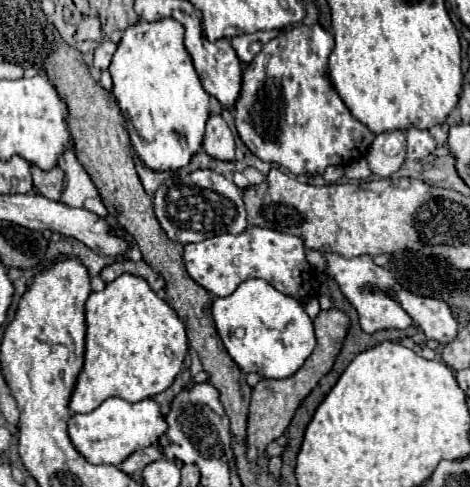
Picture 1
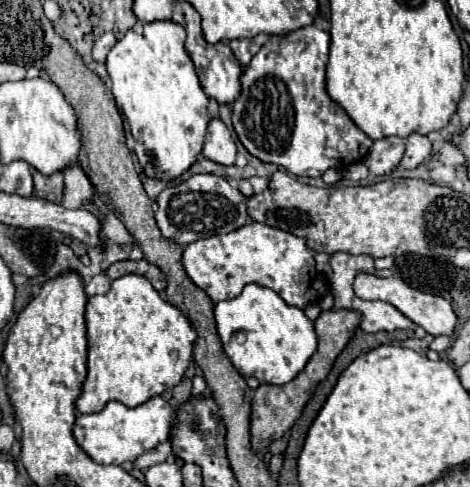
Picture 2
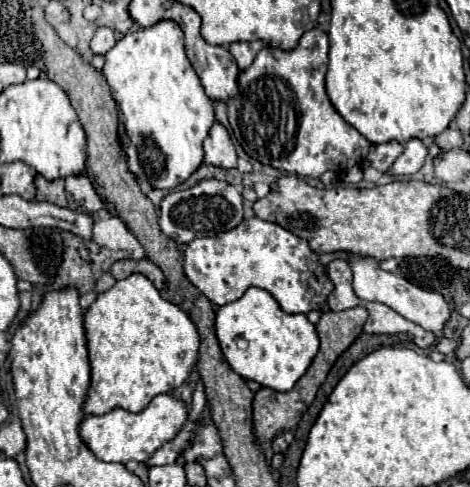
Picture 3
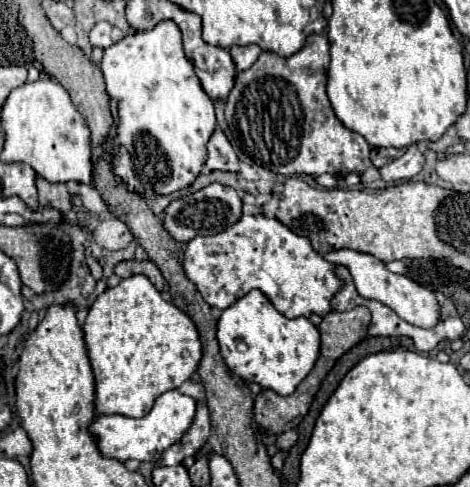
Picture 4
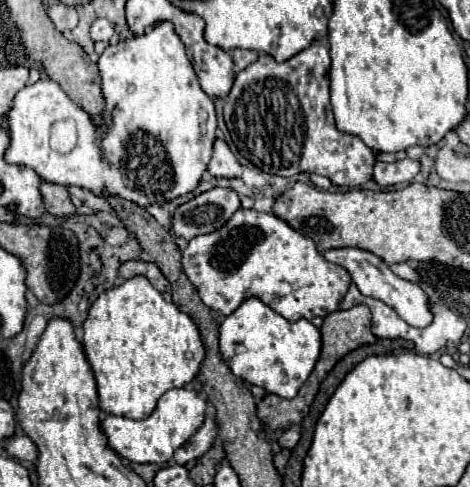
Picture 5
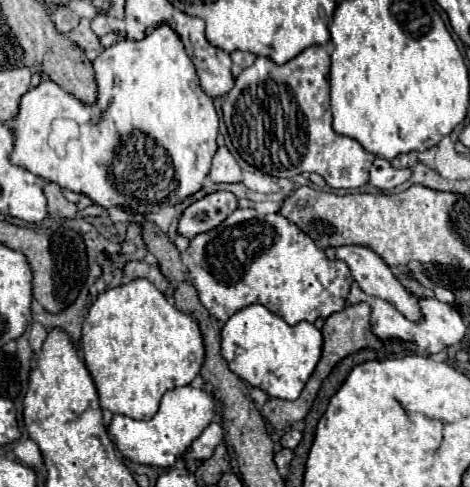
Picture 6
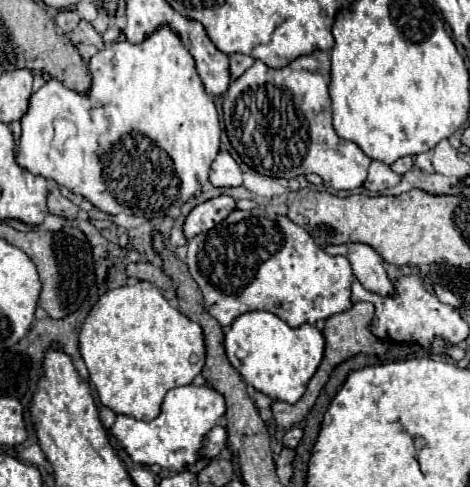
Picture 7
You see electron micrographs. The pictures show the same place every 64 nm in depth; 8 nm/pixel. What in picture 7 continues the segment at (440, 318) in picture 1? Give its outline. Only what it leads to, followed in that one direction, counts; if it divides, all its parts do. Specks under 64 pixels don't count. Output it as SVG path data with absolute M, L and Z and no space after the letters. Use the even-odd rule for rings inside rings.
M342 244L342 246L326 246L326 254L346 256L352 264L352 272L358 282L374 294L394 296L394 284L386 274L384 260L378 256L374 248L368 244Z

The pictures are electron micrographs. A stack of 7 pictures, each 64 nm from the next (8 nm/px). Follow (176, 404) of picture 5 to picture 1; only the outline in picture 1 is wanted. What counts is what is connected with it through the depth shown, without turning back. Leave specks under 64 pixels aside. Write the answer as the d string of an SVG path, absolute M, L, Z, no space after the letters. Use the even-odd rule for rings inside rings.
M108 398L96 410L88 414L72 414L68 420L68 434L72 446L90 462L90 464L120 464L132 452L146 448L156 442L166 430L166 420L160 412L160 406L152 400L126 402L122 398Z

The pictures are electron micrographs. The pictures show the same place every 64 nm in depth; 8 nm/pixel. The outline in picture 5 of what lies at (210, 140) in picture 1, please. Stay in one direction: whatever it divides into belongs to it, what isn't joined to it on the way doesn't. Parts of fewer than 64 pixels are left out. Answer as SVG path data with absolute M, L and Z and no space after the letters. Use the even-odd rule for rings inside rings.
M216 138L216 142L214 142L214 152L212 152L212 158L208 164L208 172L212 176L224 176L224 178L236 178L242 174L240 162L232 154L230 146L220 138Z

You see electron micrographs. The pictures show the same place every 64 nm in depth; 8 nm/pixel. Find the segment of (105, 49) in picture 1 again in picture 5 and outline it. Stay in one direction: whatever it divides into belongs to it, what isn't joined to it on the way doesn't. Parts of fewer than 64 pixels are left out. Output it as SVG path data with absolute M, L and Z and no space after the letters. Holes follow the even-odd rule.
M96 20L90 28L90 36L94 42L108 42L114 32L114 26L108 20Z

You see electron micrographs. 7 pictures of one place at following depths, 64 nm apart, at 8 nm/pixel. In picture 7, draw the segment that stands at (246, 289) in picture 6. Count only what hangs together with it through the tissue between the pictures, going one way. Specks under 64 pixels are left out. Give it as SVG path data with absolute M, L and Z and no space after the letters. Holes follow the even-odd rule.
M260 208L234 210L216 228L192 238L188 244L186 264L192 278L200 286L206 310L224 328L228 328L240 314L252 310L272 312L288 326L296 328L300 324L316 324L318 320L326 320L328 316L344 312L352 306L350 284L354 282L354 274L350 262L344 256L328 256L320 246L316 246L304 228L286 216L264 212Z

